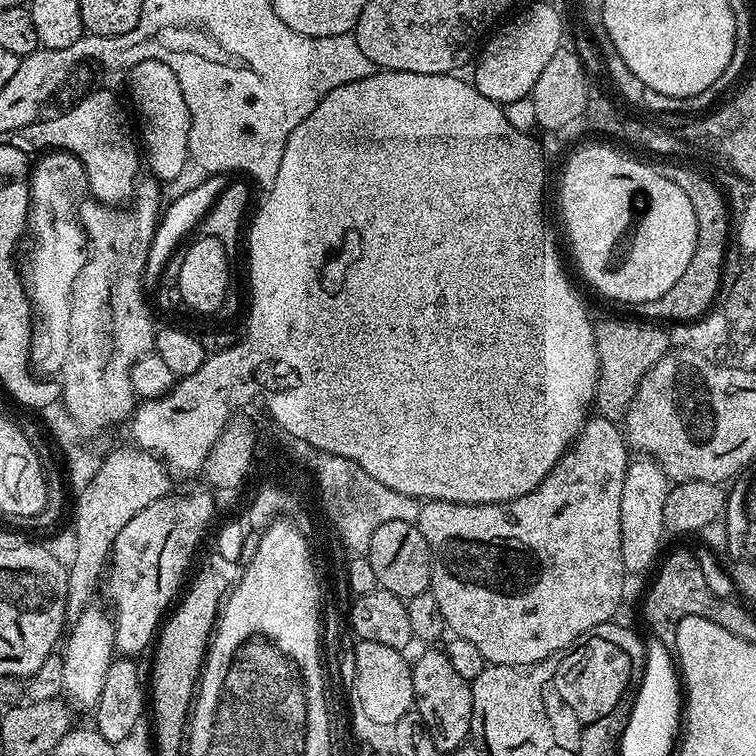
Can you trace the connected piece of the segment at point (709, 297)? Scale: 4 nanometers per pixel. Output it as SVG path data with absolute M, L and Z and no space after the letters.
M680 164L659 165L662 178L670 178L686 198L690 198L690 206L694 210L694 222L698 222L698 242L694 246L694 258L690 258L690 266L682 273L682 278L662 294L662 298L654 298L654 302L635 305L637 317L651 318L656 322L664 320L688 320L695 322L709 308L717 303L722 292L720 279L724 276L724 255L730 248L730 216L728 220L728 204L720 193L720 188L712 180L707 180L700 172L692 168L683 168Z

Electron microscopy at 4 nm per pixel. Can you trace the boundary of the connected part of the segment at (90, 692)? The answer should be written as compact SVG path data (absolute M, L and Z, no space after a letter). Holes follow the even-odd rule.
M89 606L77 620L71 621L70 631L62 644L64 666L62 668L63 695L69 705L95 709L105 685L107 671L117 655L116 626L107 611ZM72 630L72 633L71 633ZM64 648L64 649L63 649Z

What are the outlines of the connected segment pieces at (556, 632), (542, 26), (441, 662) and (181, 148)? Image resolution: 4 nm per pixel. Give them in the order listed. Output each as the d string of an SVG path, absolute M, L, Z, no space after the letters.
M599 414L589 415L580 432L572 441L571 448L562 454L562 458L554 466L554 470L550 470L550 474L546 474L546 478L534 490L530 490L530 494L522 494L522 498L514 498L509 504L455 504L454 502L446 502L445 500L430 500L421 507L419 516L419 526L422 530L422 538L426 538L426 542L432 551L432 582L430 590L434 594L434 598L438 602L438 610L444 619L447 631L451 633L455 639L465 640L472 643L482 654L482 658L488 664L501 664L502 666L518 666L525 668L527 664L536 664L539 660L545 660L547 656L553 656L558 650L562 650L566 646L570 646L570 642L574 642L574 638L578 638L582 634L586 634L586 630L590 630L599 624L609 623L613 619L612 616L616 612L616 607L620 604L620 599L624 596L624 579L626 573L624 571L624 563L622 562L622 482L626 478L627 468L630 463L630 449L625 441L624 433L621 425L615 420L607 420Z
M534 4L526 8L485 41L475 61L472 83L483 97L501 106L531 95L543 67L561 48L566 34L565 23L563 26L559 12L552 5Z
M447 651L424 652L412 664L414 711L426 722L437 753L451 754L469 739L472 731L472 686L450 666Z
M147 60L136 63L127 71L127 76L130 96L139 115L140 142L147 169L149 166L151 175L159 181L174 180L181 176L190 158L190 114L177 75L162 62Z

